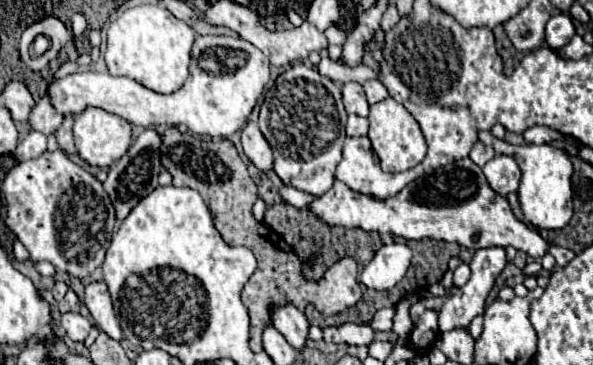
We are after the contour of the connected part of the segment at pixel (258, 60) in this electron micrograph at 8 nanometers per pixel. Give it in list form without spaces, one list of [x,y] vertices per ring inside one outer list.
[[[198,36],[192,48],[190,76],[184,86],[172,94],[158,94],[142,86],[132,78],[118,78],[100,72],[70,74],[68,78],[58,78],[48,82],[48,98],[52,106],[62,114],[80,114],[86,106],[102,108],[116,114],[130,124],[150,128],[150,126],[178,126],[186,124],[192,132],[200,136],[232,136],[240,130],[252,108],[256,106],[262,90],[270,82],[270,62],[268,58],[242,38],[230,36]]]

